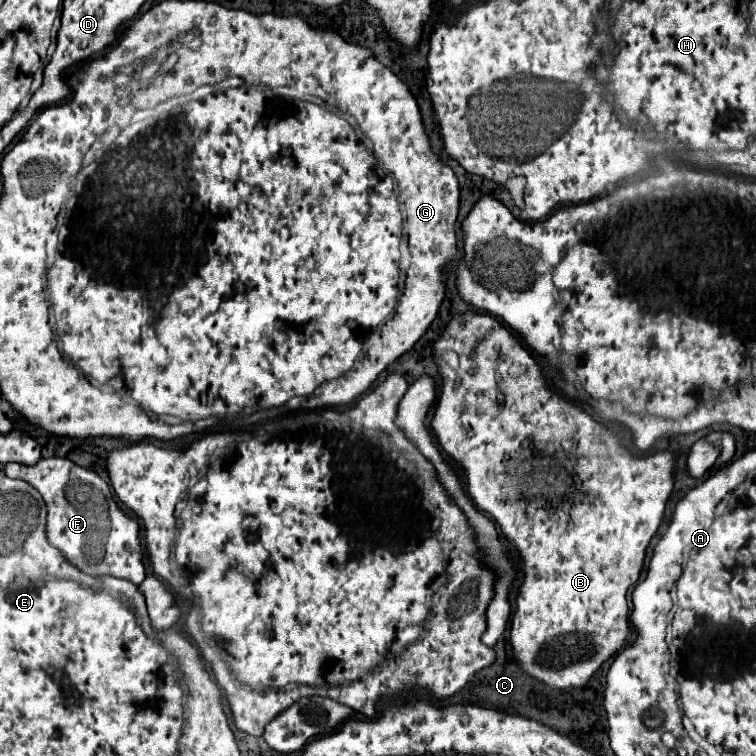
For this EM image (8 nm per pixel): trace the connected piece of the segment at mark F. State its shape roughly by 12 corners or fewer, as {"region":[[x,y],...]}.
{"region":[[7,464],[85,574],[145,580],[141,526],[93,470]]}

